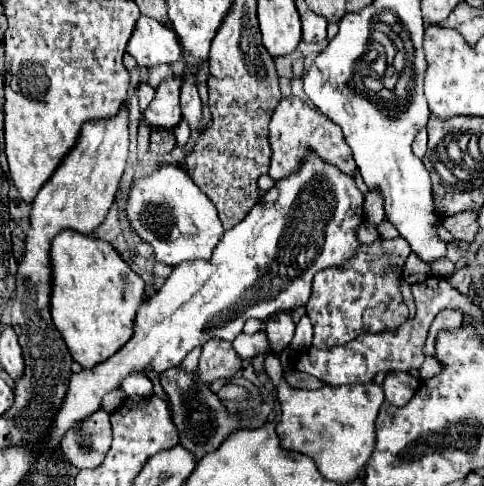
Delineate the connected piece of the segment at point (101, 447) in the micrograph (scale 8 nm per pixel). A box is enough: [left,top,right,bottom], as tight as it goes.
[61,408,113,470]

